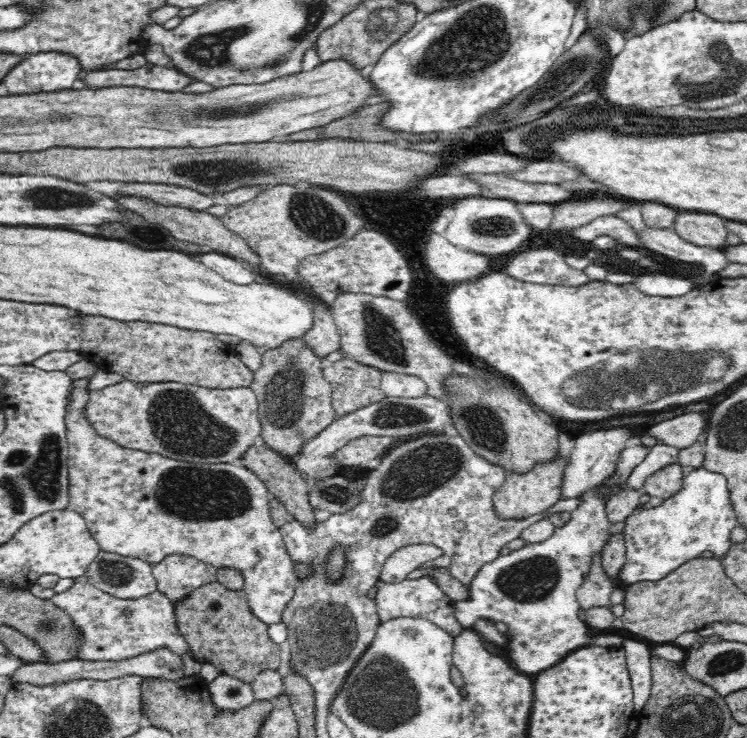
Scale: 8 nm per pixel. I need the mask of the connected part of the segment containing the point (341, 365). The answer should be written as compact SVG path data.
M344 358L323 372L333 389L332 404L338 417L348 416L385 398L379 369Z

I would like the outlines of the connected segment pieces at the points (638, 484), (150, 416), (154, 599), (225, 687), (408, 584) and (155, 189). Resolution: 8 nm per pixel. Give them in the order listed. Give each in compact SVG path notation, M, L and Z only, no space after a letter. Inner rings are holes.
M664 443L653 446L648 452L648 456L636 468L631 470L630 476L625 480L624 485L630 490L642 491L644 482L654 472L658 472L658 470L666 468L670 464L679 463L680 450L681 448Z
M128 380L120 382L118 385L106 387L102 390L96 390L91 395L91 404L86 408L86 415L91 424L99 431L101 436L110 438L120 446L140 450L146 453L158 453L174 460L181 460L192 463L210 463L210 464L228 464L234 460L240 460L254 440L261 436L261 422L258 414L259 403L256 394L249 387L236 388L202 388L200 386L186 385L182 383L136 383Z
M84 574L73 579L68 590L56 593L52 601L65 610L74 623L79 641L75 650L78 659L121 661L158 647L170 647L183 654L186 676L200 672L201 662L195 659L176 623L174 605L158 591L138 600L119 599L94 587Z
M220 673L218 678L211 680L208 688L212 694L212 701L220 709L239 709L255 699L251 683L246 683L226 673Z
M427 576L426 578L420 578L420 580L408 579L396 584L376 582L376 586L378 587L375 597L376 607L378 607L378 615L383 622L408 617L431 620L454 639L461 636L465 629L470 629L464 628L464 625L456 618L453 600L444 596L444 593Z
M126 182L117 193L128 193L146 195L152 197L158 203L164 205L176 206L178 208L186 207L205 211L210 206L218 204L214 193L206 194L192 190L186 186L176 186L171 184L150 184L140 182ZM215 202L215 204L214 204Z

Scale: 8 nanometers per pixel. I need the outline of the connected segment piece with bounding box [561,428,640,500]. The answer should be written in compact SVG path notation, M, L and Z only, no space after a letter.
M626 428L582 432L575 438L565 464L561 484L561 500L580 498L603 484L615 471L619 456L629 441L640 432Z

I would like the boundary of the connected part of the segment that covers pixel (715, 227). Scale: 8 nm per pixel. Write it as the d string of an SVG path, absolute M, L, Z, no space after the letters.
M692 212L676 214L674 228L682 240L694 242L698 246L722 246L728 234L724 218L712 214L692 214Z

